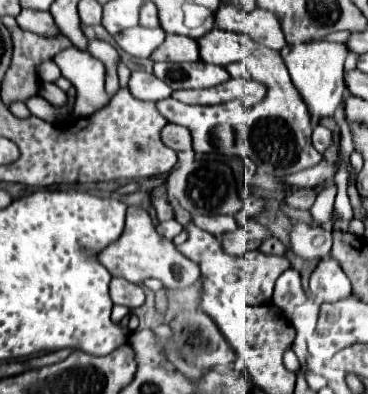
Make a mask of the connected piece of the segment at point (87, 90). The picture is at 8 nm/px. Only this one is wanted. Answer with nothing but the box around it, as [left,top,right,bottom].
[53,47,111,115]

